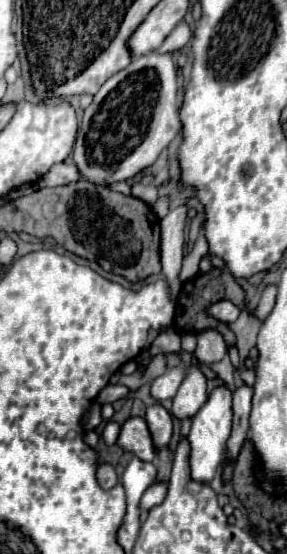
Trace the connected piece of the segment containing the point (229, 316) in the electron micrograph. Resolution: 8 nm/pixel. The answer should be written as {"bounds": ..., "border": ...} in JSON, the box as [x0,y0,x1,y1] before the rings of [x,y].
{"bounds":[207,301,239,323],"border":[[[219,301],[207,307],[207,315],[221,323],[233,323],[239,317],[239,309],[231,301]]]}

